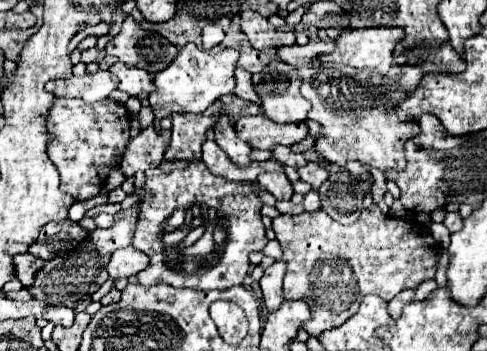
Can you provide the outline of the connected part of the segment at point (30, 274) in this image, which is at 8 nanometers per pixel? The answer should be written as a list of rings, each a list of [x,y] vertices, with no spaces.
[[[24,253],[24,255],[16,255],[14,257],[14,265],[16,265],[16,275],[18,275],[20,283],[28,289],[28,287],[34,285],[34,277],[36,277],[38,269],[42,269],[44,261],[36,259],[30,253]]]

